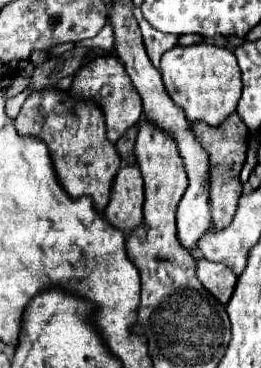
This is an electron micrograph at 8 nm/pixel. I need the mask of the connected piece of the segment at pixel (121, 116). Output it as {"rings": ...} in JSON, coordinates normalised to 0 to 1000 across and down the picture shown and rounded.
{"rings":[[[437,149],[421,155],[368,155],[345,171],[330,171],[291,204],[284,204],[284,231],[268,236],[268,253],[291,264],[352,264],[398,302],[406,313],[406,356],[414,356],[414,378],[429,389],[452,383],[452,372],[498,351],[506,340],[521,340],[544,318],[544,269],[521,253],[521,242],[506,236],[506,220],[490,215],[460,160],[444,160]]]}

